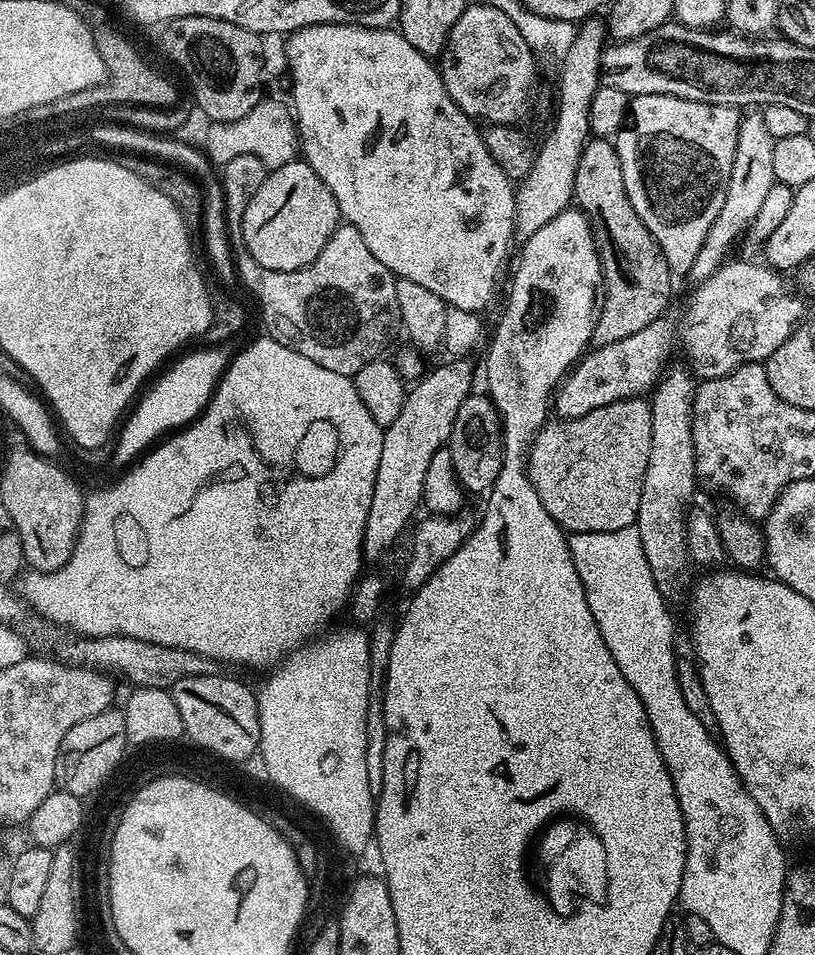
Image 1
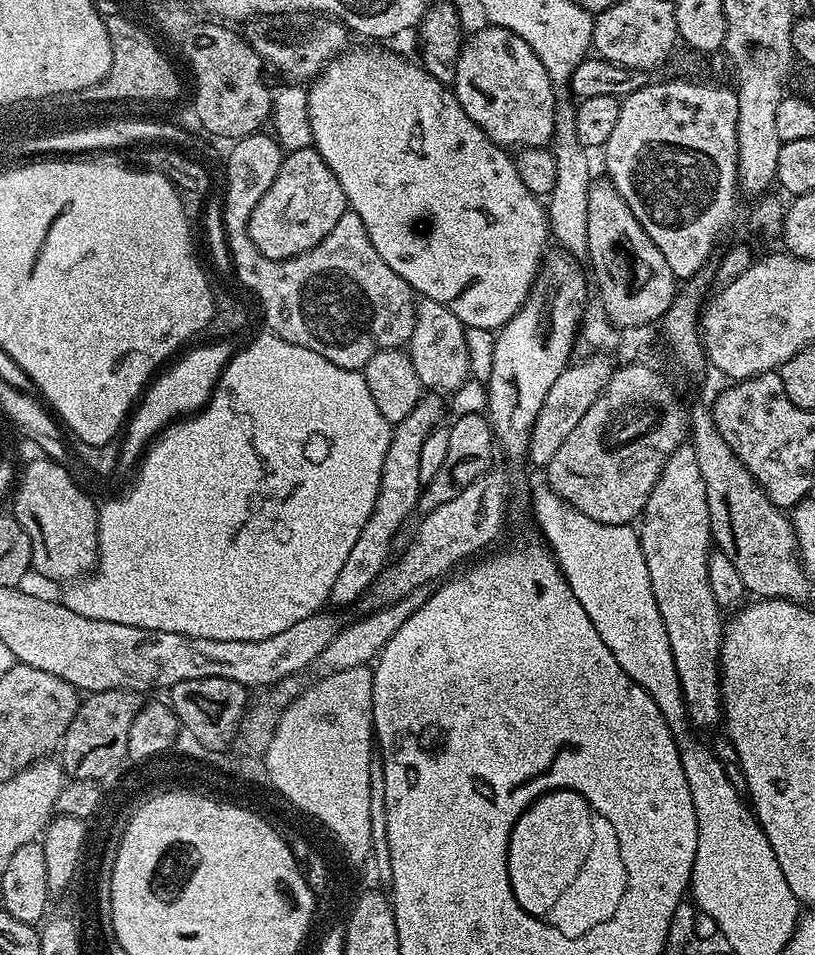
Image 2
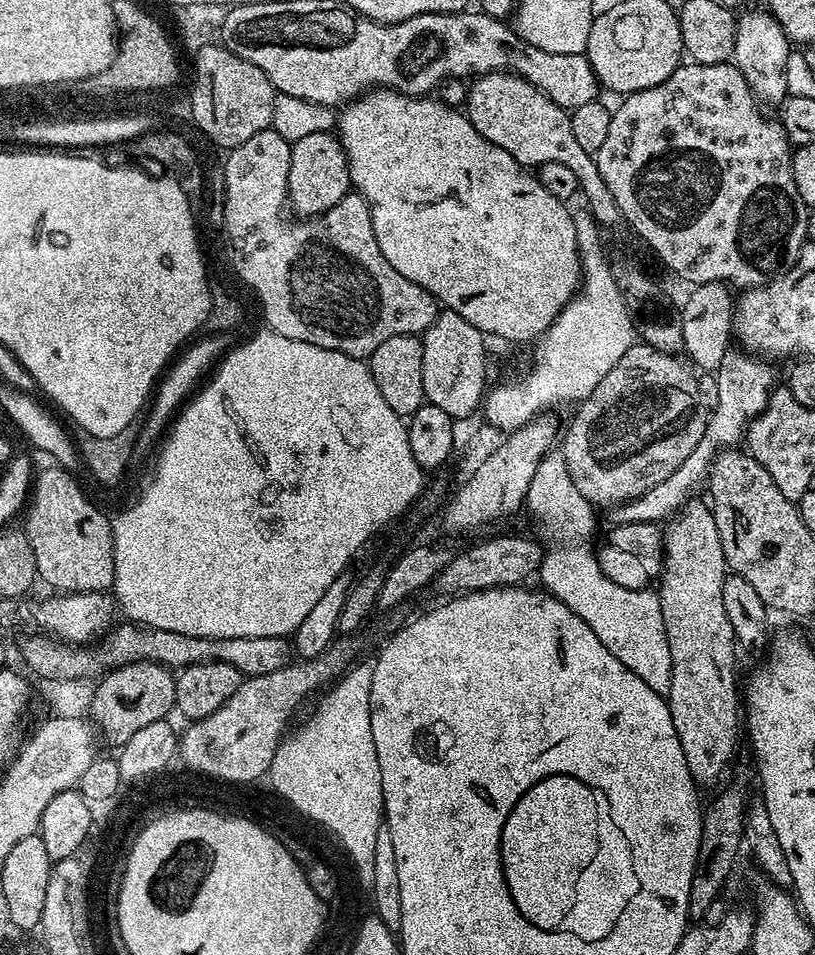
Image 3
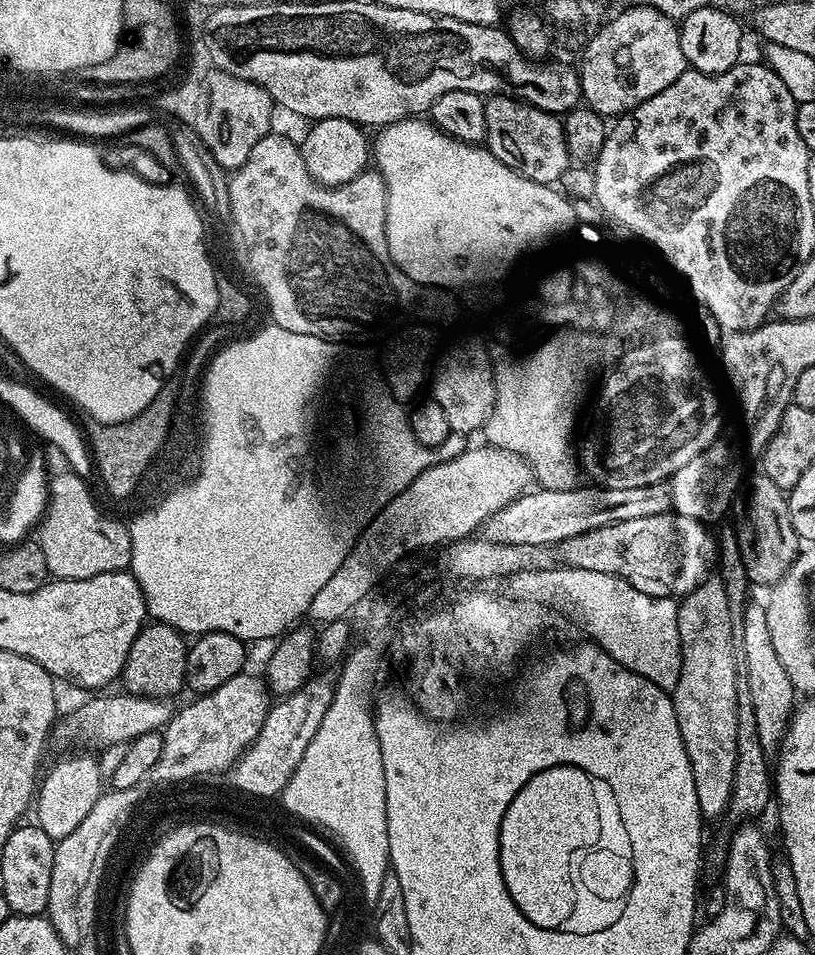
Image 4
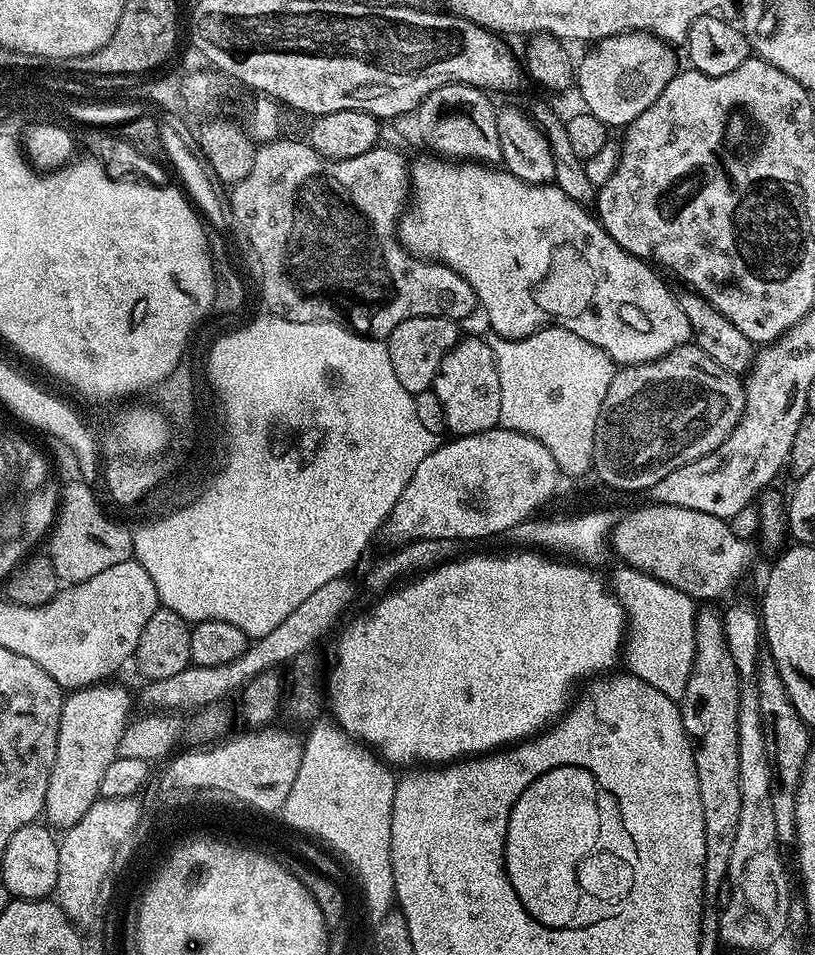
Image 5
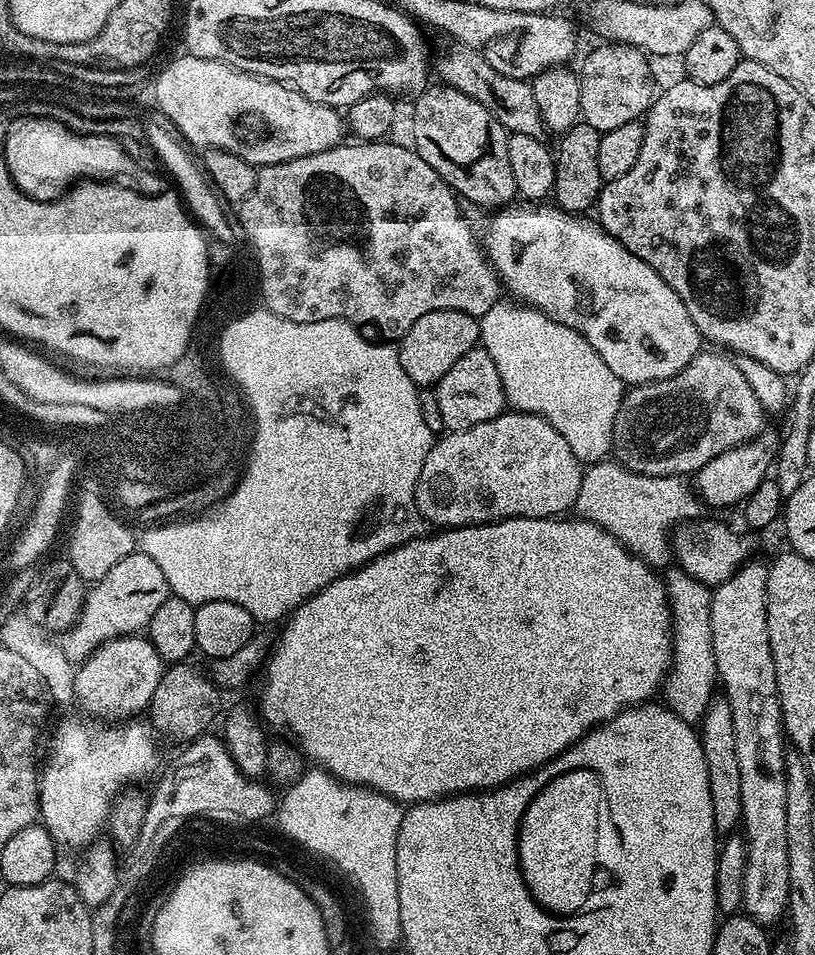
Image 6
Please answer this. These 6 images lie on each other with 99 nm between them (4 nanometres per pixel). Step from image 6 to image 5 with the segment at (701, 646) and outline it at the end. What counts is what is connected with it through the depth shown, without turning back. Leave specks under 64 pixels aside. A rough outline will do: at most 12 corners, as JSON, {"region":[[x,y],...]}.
{"region":[[621,567],[627,671],[678,702],[696,658],[697,601]]}

